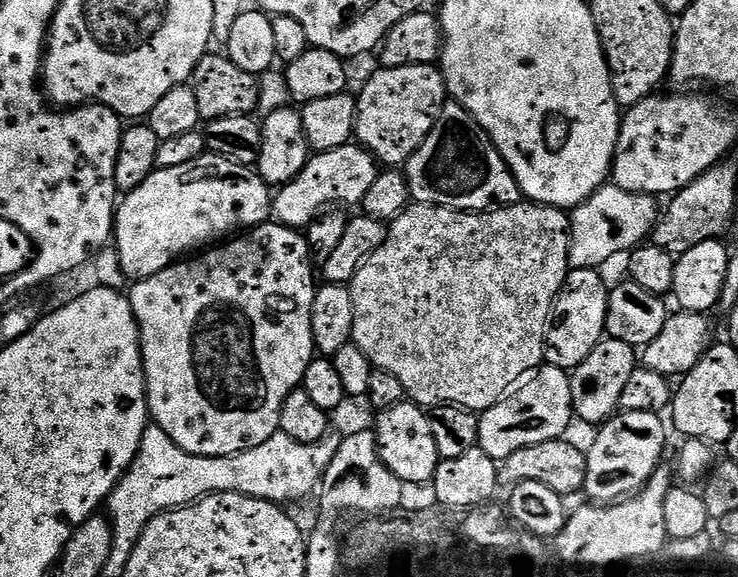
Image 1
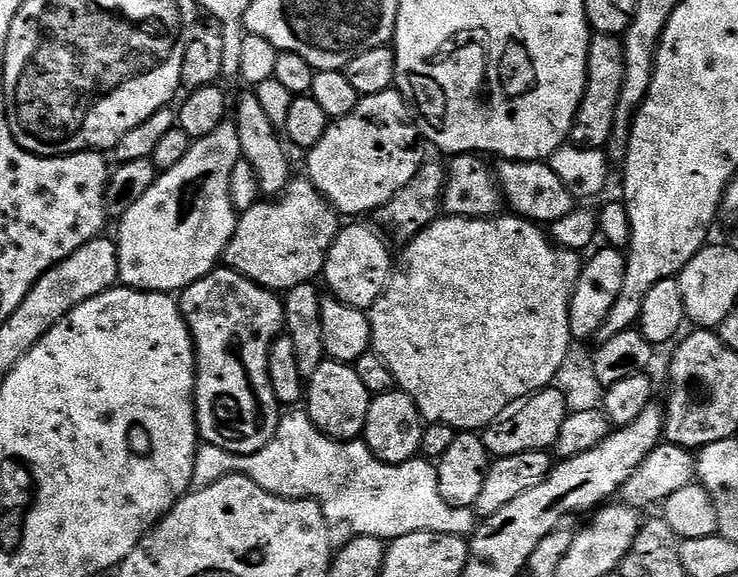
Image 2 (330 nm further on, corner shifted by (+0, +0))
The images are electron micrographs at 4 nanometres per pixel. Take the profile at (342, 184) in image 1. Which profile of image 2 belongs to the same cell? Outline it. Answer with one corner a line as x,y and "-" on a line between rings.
296,178
279,196
265,199
250,210
239,213
236,229
226,246
222,260
227,267
240,272
256,284
270,288
277,294
283,294
299,284
313,283
323,273
328,251
336,241
336,233
341,227
342,220
336,209
314,187
312,181
307,178

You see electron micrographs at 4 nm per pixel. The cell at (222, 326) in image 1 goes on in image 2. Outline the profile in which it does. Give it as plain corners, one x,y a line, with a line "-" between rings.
217,266
213,268
210,274
198,278
198,282
194,282
189,288
179,293
178,303
180,305
180,313
184,315
184,320
188,324
192,340
196,343
196,428
200,431
201,441
205,444
213,444
222,450
233,452
239,456
254,454
258,450
262,450
274,438
276,427
280,425
282,415
282,406
274,398
274,390
270,386
268,355
272,349
272,343
276,341
276,337
285,331
283,299
273,292
272,289
256,284
253,280
246,278
234,269
227,266

